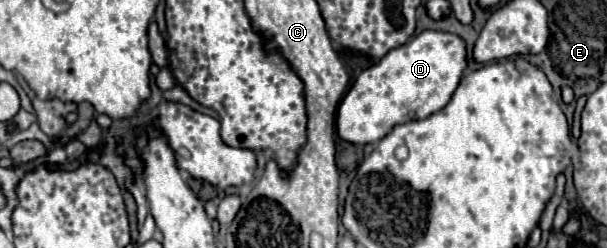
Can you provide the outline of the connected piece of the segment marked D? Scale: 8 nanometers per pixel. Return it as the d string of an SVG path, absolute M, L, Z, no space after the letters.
M423 31L357 77L337 111L339 137L353 145L367 145L383 139L399 123L437 113L453 97L465 69L467 49L461 37L443 31Z

